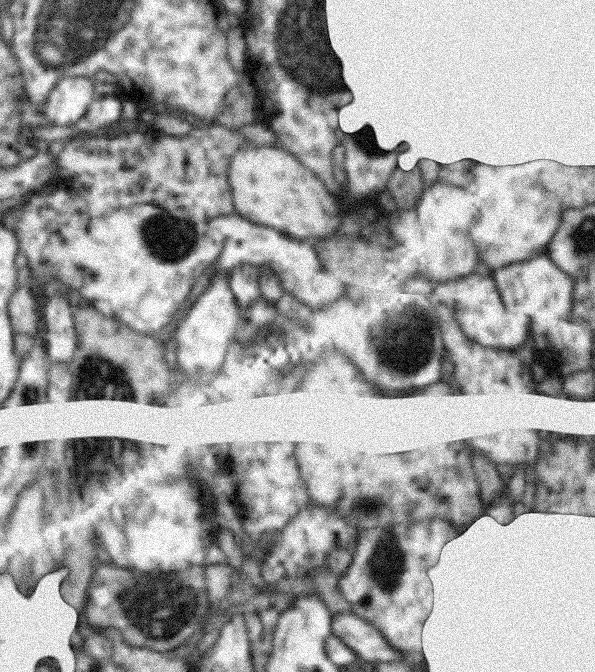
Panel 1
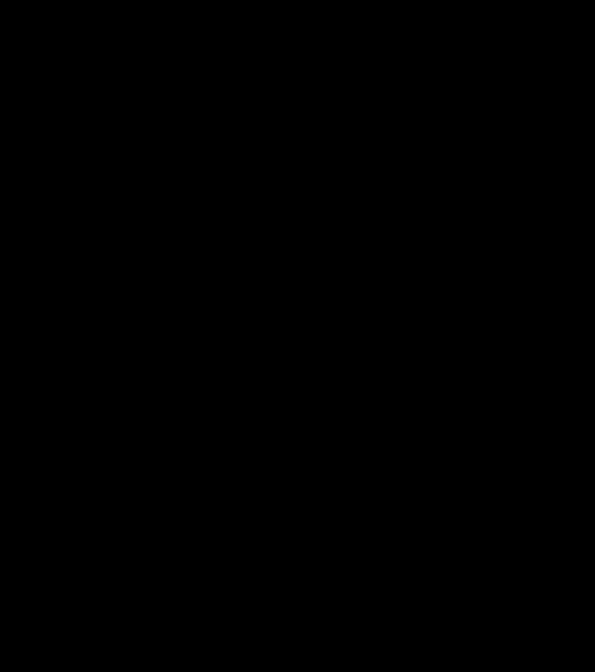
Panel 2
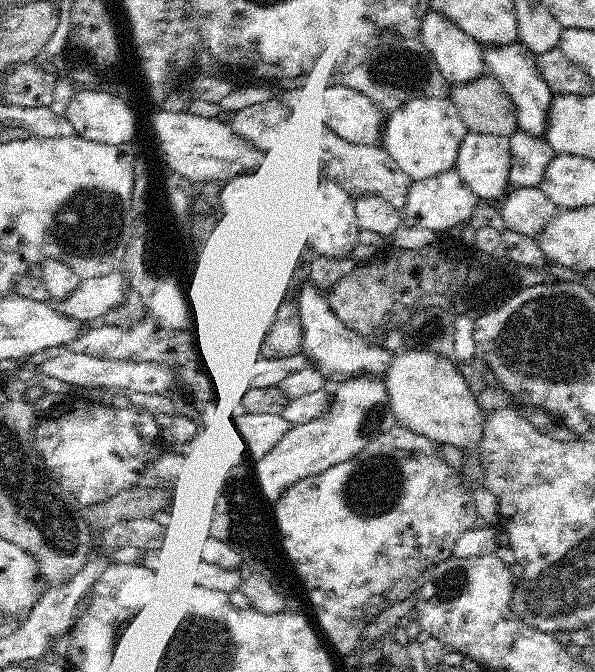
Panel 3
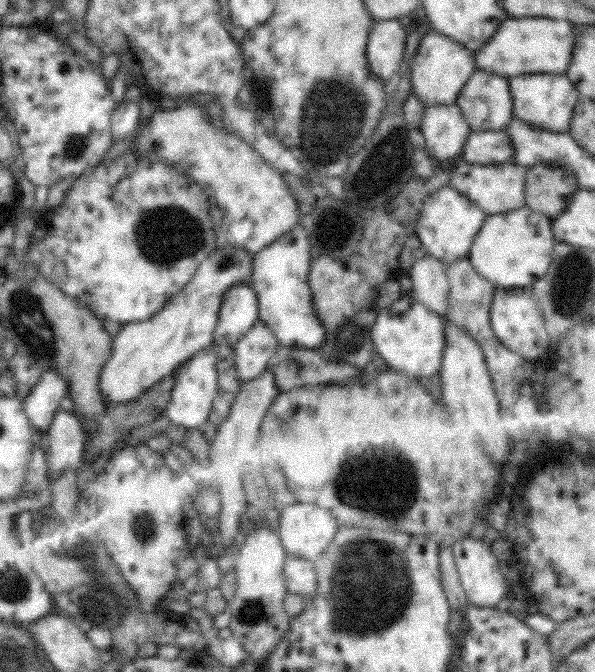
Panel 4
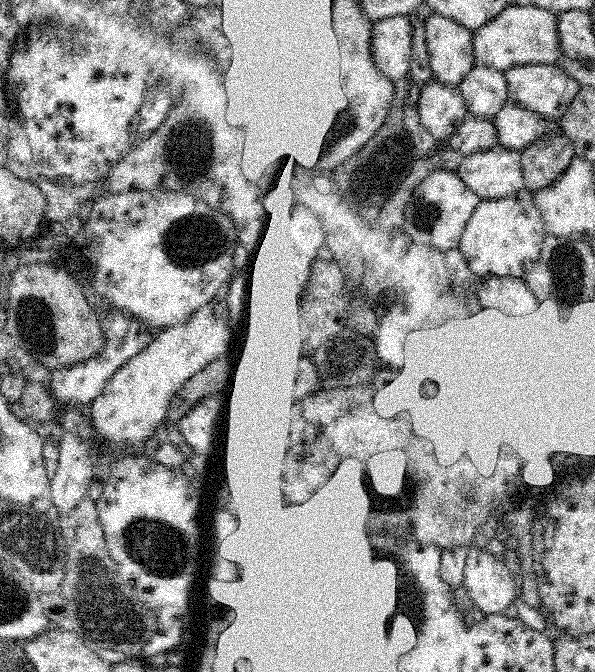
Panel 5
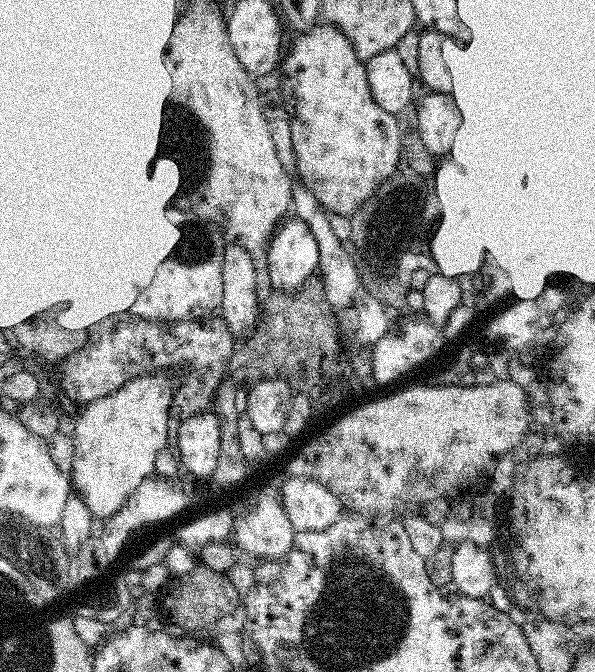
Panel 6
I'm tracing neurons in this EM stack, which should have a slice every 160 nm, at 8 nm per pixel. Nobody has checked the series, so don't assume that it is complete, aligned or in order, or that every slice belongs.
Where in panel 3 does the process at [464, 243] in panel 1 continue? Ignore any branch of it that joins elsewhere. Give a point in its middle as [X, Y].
[373, 212]

